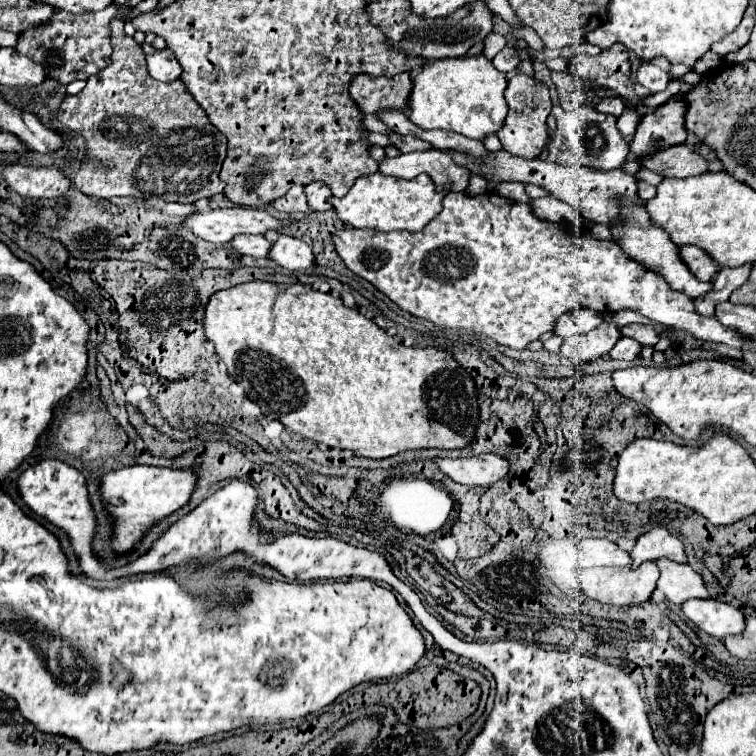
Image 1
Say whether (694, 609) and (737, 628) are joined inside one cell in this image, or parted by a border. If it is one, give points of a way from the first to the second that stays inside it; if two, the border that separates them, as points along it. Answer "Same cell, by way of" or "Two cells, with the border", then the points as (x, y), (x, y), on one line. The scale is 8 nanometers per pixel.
Same cell, by way of (716, 617)

